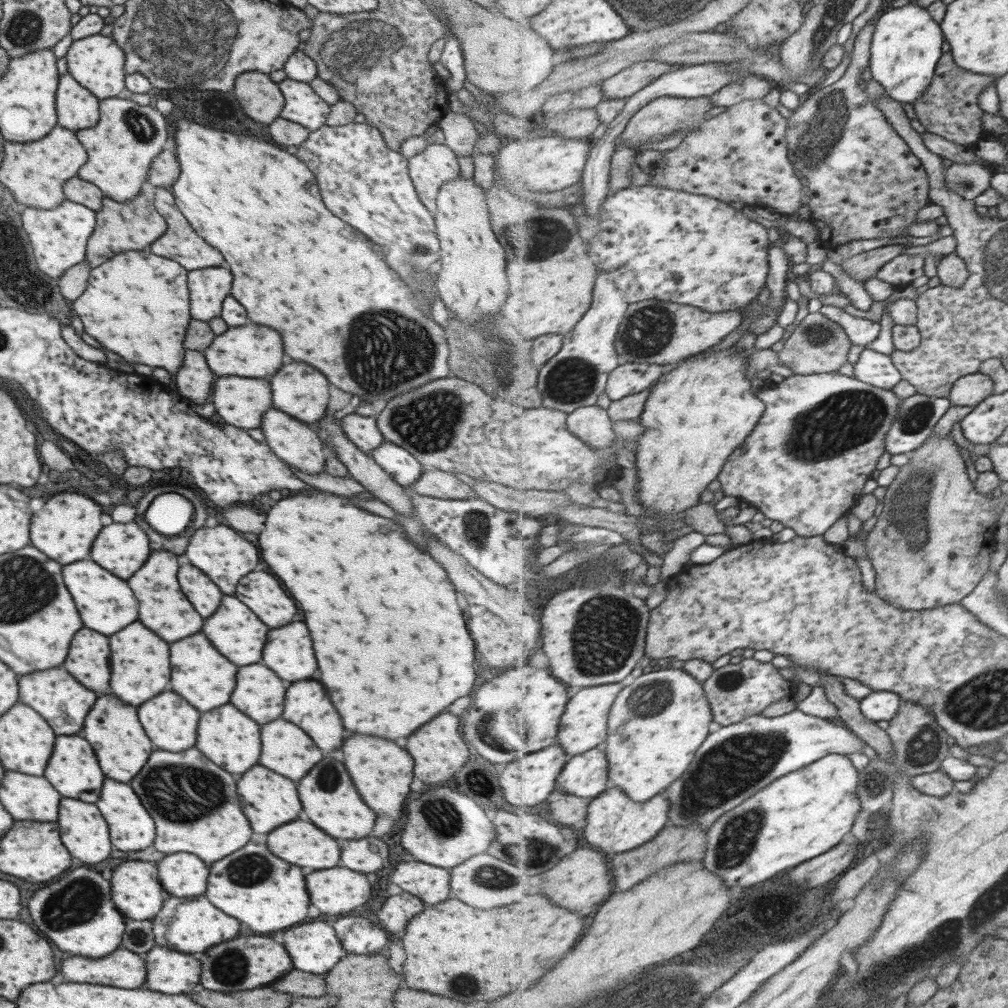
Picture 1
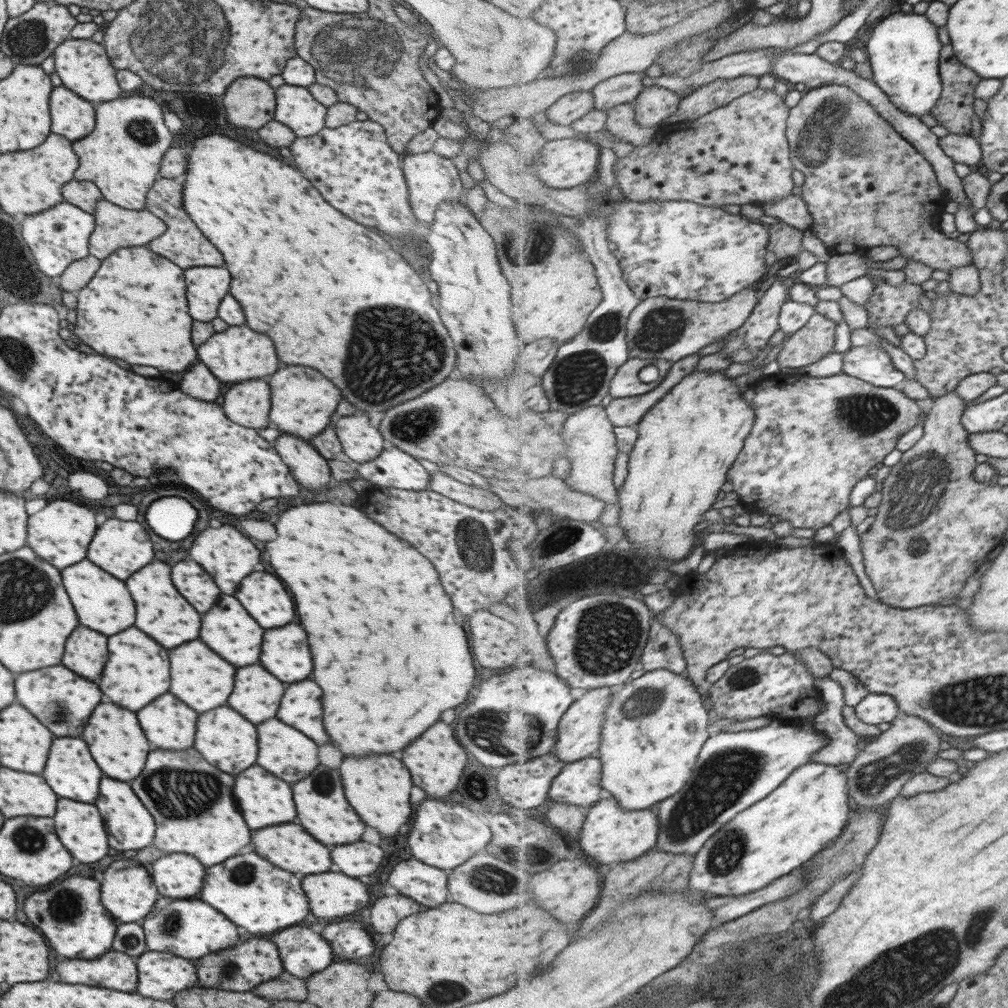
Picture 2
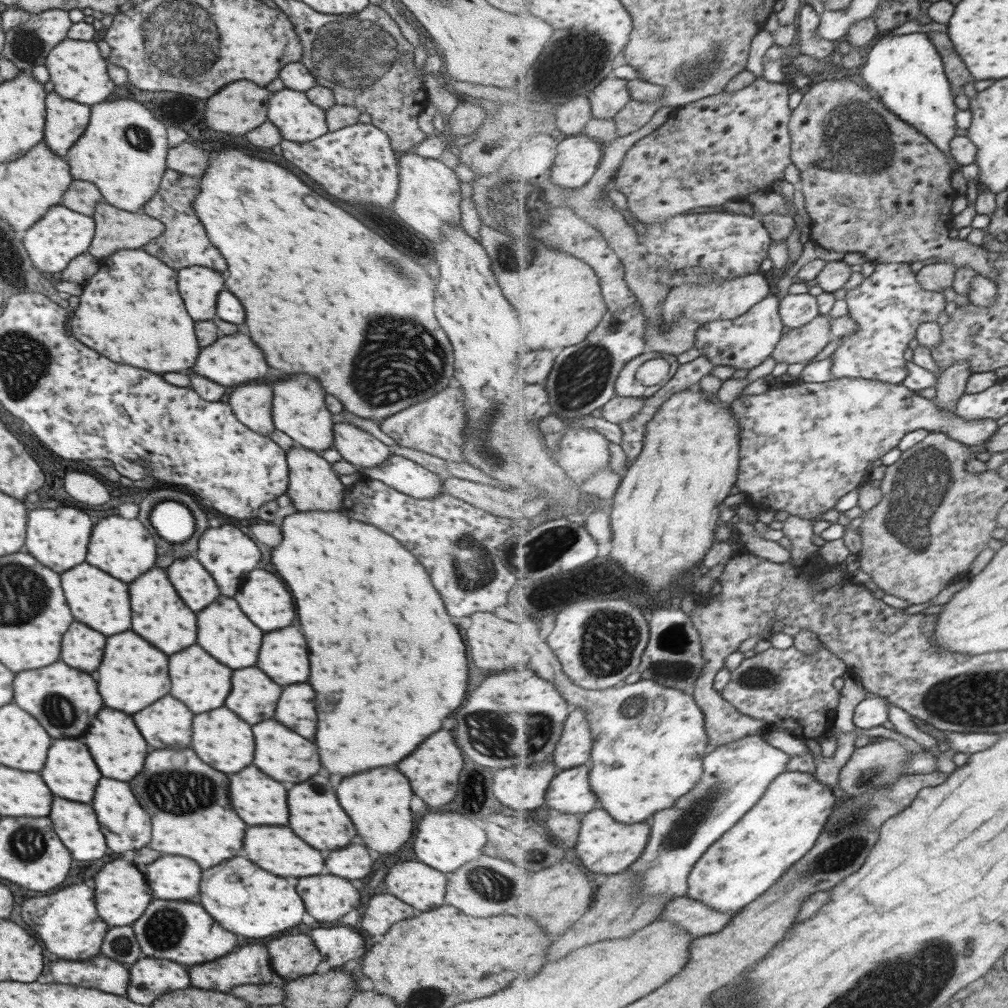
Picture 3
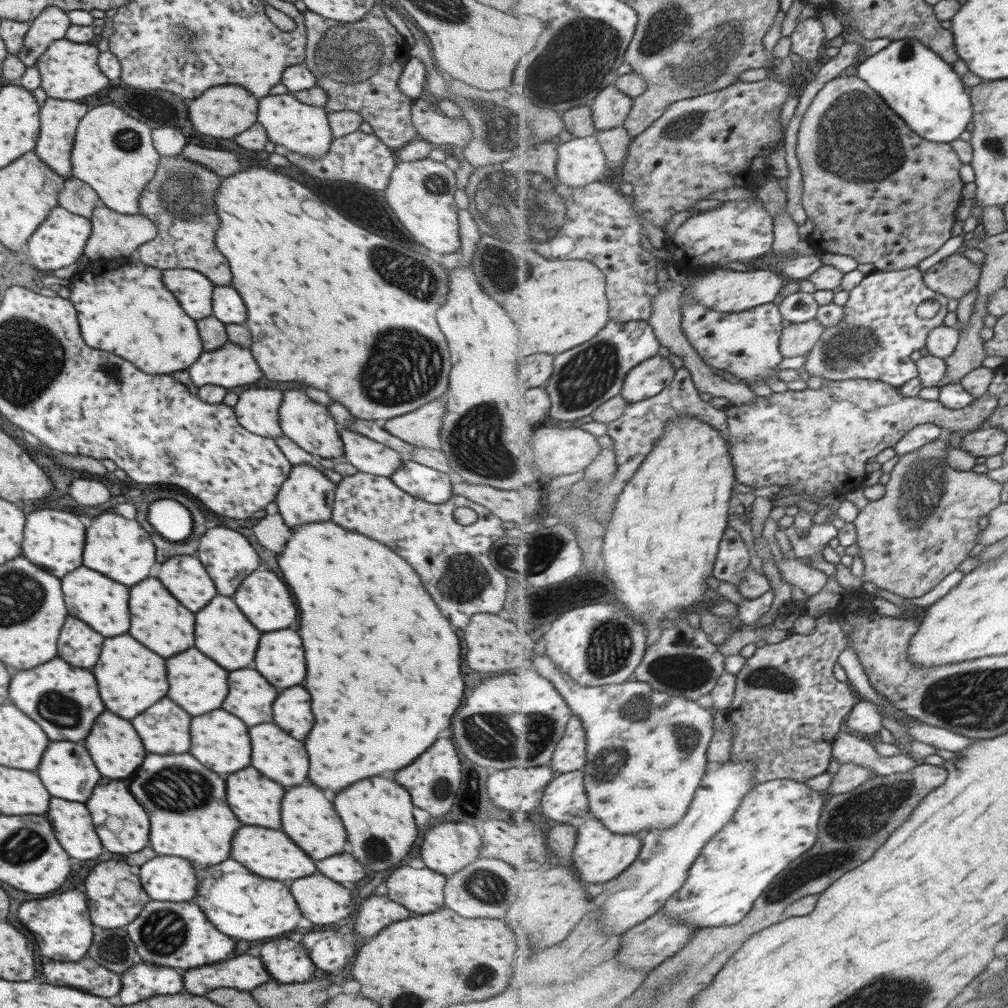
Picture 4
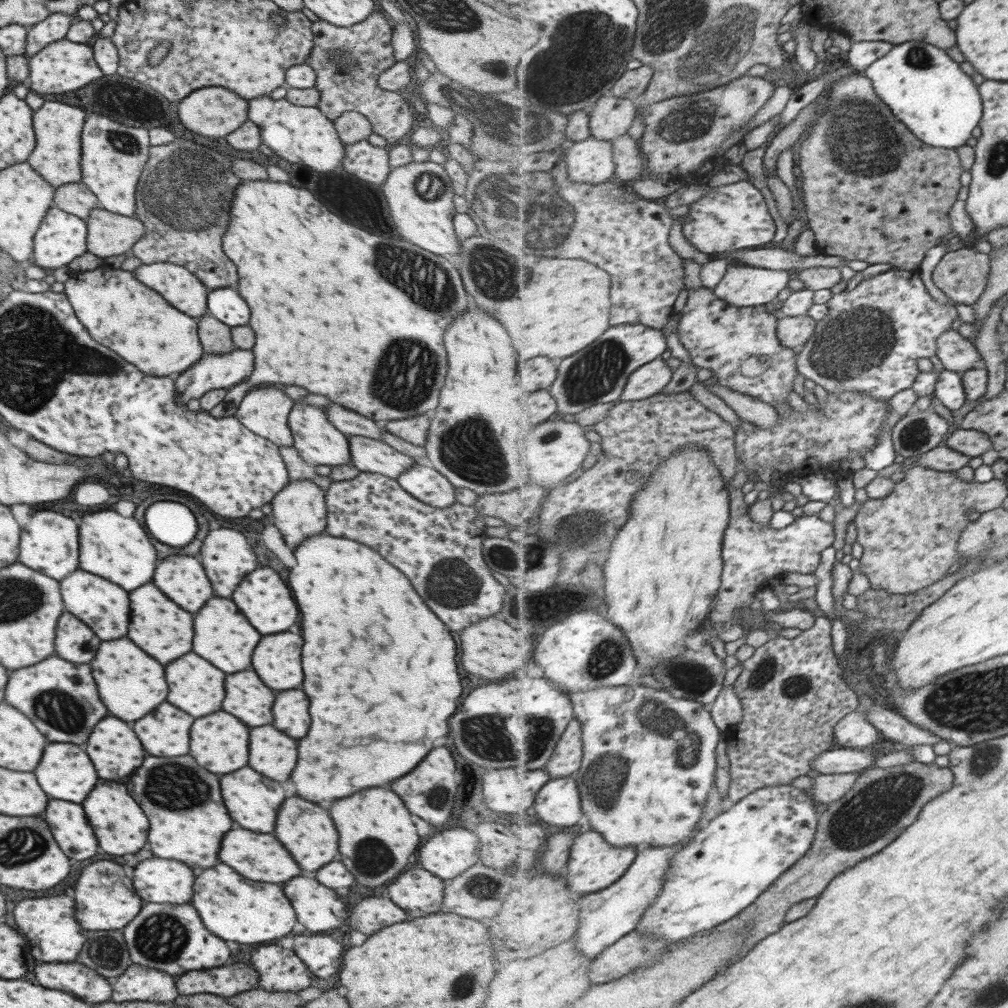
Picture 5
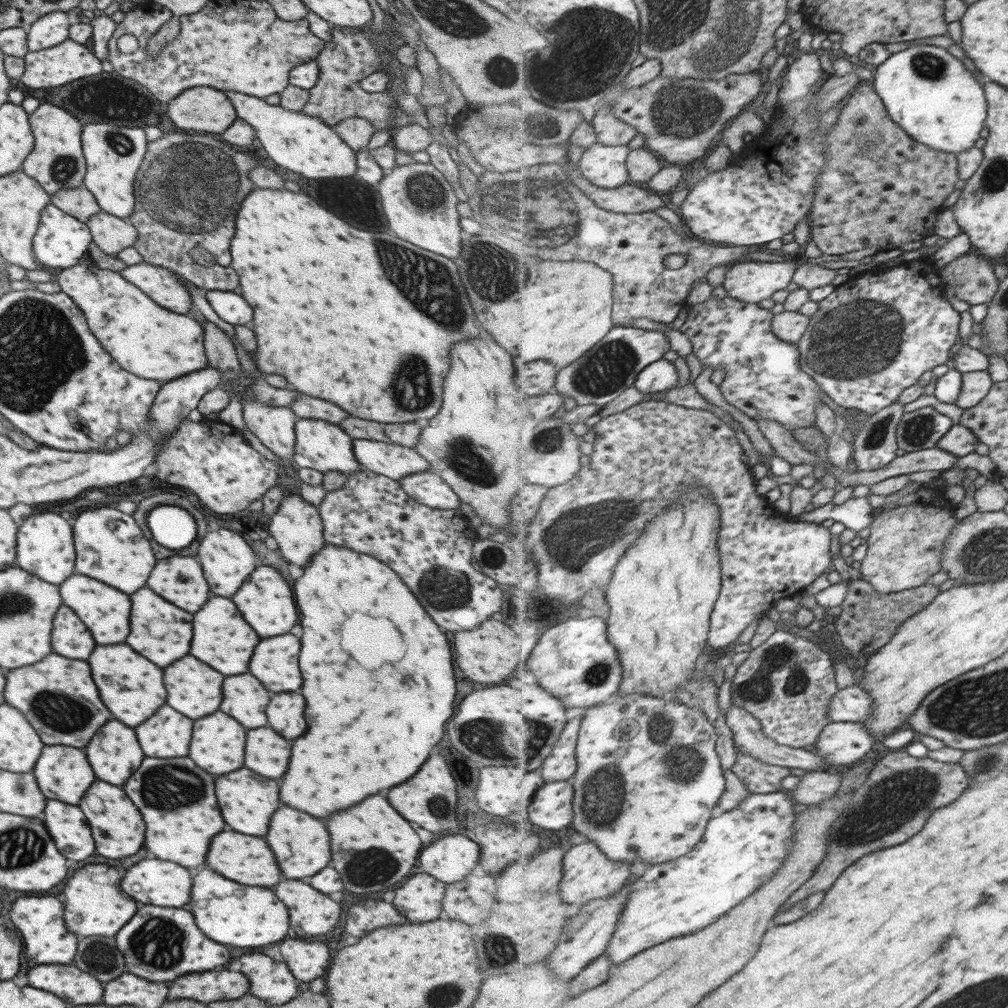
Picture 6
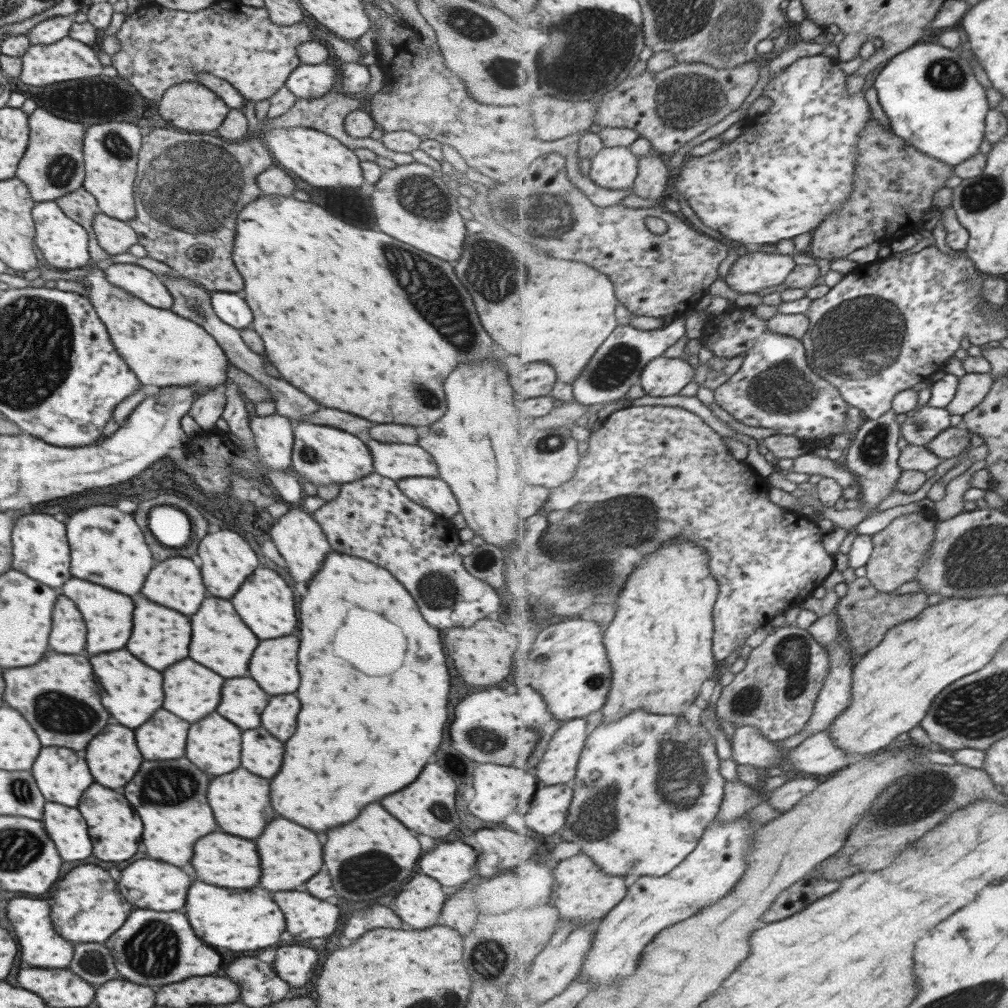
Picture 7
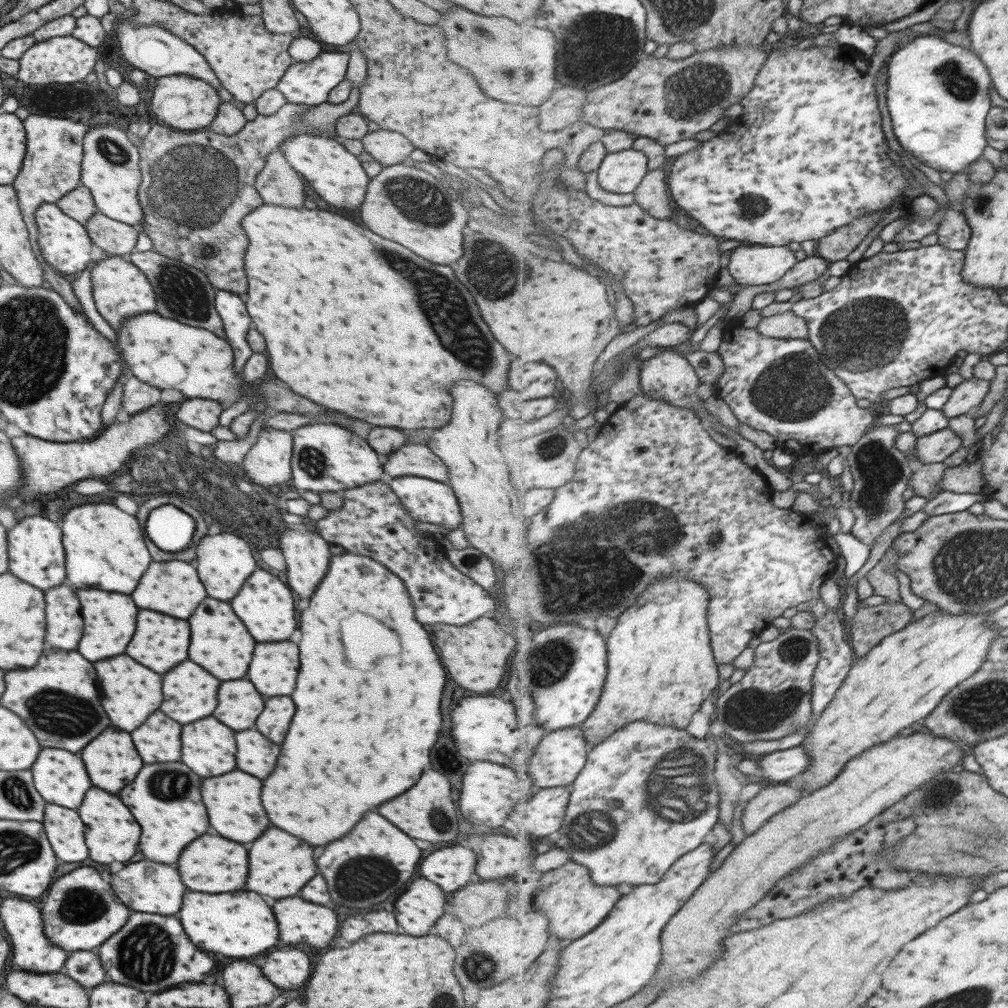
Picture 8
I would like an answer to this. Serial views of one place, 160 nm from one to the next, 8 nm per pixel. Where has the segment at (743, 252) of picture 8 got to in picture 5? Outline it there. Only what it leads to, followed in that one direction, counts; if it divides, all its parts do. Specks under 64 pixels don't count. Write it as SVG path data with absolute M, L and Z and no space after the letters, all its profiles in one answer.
M732 263L727 268L724 277L713 288L714 293L721 299L736 307L753 307L769 302L775 302L791 280L789 270L771 270L756 268L750 265L734 266Z

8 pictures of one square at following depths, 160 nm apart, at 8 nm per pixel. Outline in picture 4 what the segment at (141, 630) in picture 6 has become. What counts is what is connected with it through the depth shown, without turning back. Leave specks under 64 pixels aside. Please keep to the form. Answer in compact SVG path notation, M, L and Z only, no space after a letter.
M145 578L137 586L129 588L129 616L129 634L163 658L169 658L193 646L193 614L185 610L155 578Z

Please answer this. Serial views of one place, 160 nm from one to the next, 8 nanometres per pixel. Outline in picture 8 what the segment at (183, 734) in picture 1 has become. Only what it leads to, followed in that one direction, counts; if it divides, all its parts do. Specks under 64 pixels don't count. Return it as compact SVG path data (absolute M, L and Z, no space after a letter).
M155 710L137 730L131 732L137 754L145 764L179 760L181 726Z

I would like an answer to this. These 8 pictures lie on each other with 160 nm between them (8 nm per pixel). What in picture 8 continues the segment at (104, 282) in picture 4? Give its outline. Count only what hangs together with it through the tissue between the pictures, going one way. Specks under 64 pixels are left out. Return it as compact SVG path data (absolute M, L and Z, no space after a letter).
M153 311L124 318L116 339L130 375L149 386L160 390L173 388L187 399L214 400L227 408L241 394L242 375L232 370L232 348L227 340L221 340L208 330L163 318Z

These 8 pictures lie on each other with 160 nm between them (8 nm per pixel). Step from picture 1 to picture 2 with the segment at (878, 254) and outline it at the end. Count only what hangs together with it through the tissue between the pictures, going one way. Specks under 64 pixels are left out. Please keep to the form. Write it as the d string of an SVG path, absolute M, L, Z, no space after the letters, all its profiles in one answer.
M862 252L831 256L827 263L827 285L836 287L847 284L856 278L867 277L871 268L873 269L871 259Z

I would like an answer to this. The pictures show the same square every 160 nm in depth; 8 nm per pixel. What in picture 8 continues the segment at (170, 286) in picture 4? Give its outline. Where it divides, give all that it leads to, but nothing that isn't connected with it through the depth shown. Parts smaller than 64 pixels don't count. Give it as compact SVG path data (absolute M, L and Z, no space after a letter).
M107 256L92 266L91 272L92 297L97 312L103 320L115 331L118 331L124 318L139 313L153 312L156 307L156 296L147 277L131 264L125 257Z

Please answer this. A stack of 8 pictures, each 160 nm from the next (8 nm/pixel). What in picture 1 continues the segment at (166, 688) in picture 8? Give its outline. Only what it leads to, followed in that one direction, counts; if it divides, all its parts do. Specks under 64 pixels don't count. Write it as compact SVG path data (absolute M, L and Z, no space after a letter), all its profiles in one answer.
M201 632L169 644L169 664L171 664L169 684L173 686L171 690L185 698L193 708L205 712L229 702L231 690L235 686L237 666L233 666L225 656L217 654L217 650Z

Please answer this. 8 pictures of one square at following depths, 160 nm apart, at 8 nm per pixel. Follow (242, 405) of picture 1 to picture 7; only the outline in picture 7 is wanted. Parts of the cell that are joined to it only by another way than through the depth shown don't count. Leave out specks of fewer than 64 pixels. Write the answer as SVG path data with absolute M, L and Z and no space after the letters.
M277 413L248 419L258 462L269 471L290 471L292 451L291 419Z

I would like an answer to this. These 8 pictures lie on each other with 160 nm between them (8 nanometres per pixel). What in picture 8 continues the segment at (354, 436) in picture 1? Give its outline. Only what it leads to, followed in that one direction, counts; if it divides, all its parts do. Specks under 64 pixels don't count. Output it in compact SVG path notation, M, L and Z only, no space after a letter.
M405 444L385 458L381 464L386 478L417 475L421 478L435 479L437 482L447 480L445 466L435 458L427 446Z

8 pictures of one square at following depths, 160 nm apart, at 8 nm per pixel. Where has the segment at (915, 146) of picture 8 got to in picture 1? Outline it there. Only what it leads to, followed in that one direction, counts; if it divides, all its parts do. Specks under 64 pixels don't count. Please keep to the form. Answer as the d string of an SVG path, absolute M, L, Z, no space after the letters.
M908 3L902 8L892 9L876 22L870 74L885 87L891 98L914 104L933 82L937 65L944 57L943 44L943 30L926 8Z

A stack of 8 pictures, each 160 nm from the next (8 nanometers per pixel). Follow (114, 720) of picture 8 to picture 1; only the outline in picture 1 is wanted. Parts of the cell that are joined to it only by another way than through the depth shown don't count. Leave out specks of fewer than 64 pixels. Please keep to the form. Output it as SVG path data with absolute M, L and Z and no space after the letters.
M133 622L131 626L125 626L125 630L119 630L117 634L109 636L109 648L111 648L111 678L109 686L113 696L117 696L121 702L137 706L151 696L165 690L169 684L169 650L167 642L157 638L151 630L141 626L139 622Z

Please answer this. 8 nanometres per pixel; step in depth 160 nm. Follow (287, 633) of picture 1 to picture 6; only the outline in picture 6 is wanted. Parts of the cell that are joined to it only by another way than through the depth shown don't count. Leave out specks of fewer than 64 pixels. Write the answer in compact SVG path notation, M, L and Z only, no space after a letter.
M291 634L261 638L249 662L249 674L271 692L293 692L301 686L297 654L299 638Z

